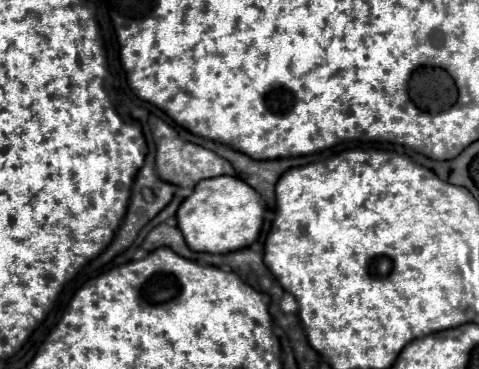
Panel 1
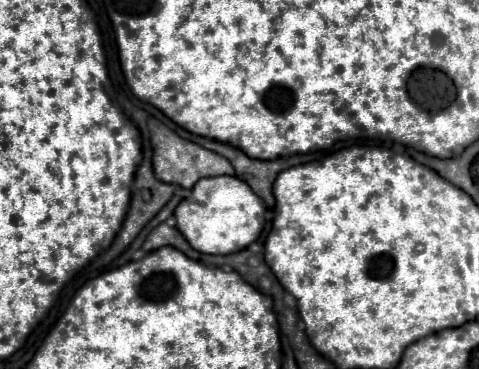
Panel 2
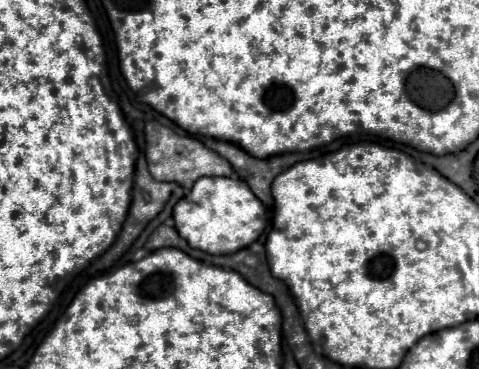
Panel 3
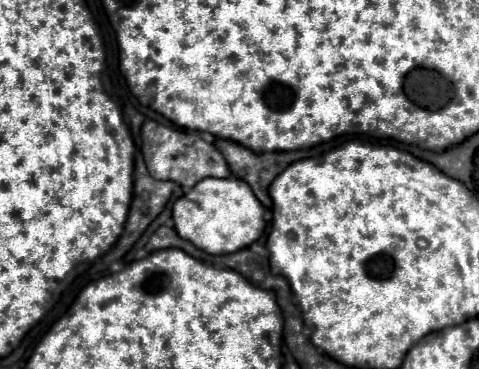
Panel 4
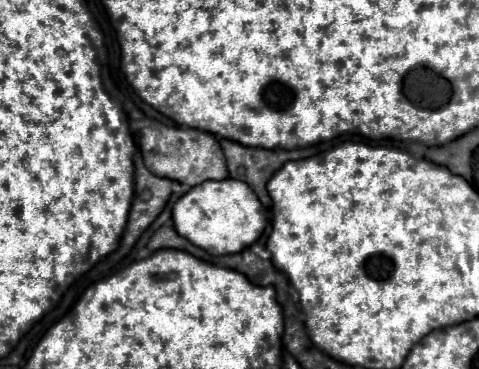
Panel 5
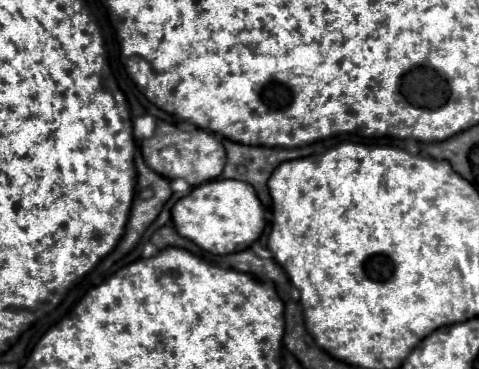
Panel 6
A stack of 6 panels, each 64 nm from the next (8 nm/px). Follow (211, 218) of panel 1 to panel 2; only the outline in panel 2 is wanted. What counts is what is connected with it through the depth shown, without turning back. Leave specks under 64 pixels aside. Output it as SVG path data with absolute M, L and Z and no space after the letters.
M236 176L202 178L194 184L192 194L176 210L176 228L188 244L204 254L232 254L250 246L264 228L264 202Z

